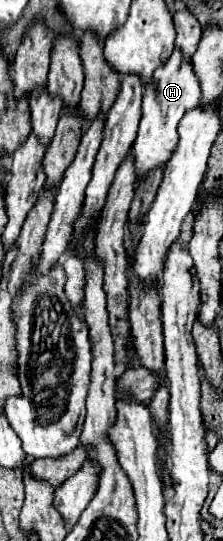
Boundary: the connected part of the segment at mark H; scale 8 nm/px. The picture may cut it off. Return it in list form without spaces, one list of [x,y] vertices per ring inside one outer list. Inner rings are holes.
[[[174,48],[172,56],[166,60],[164,68],[156,70],[152,84],[144,90],[142,98],[142,120],[138,128],[138,138],[134,140],[134,154],[136,154],[136,172],[142,180],[148,172],[156,168],[164,168],[170,160],[176,144],[178,144],[178,122],[182,120],[184,112],[194,108],[200,102],[200,82],[196,80],[196,72],[190,60],[184,60],[180,48]]]

